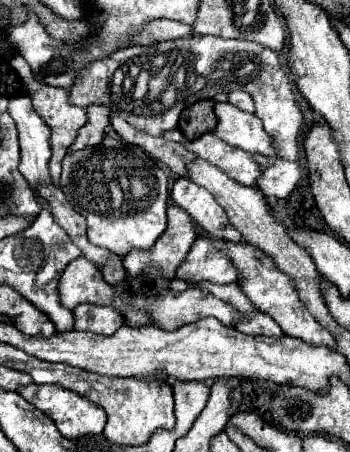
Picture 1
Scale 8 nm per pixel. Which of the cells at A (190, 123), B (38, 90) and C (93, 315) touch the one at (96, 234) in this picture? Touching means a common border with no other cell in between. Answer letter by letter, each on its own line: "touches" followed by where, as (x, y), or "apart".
A: apart
B: touches (61, 170)
C: apart

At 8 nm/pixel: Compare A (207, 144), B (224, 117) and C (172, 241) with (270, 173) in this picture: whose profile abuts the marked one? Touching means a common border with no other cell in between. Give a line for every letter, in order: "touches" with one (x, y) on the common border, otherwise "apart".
A: touches (262, 169)
B: touches (265, 155)
C: apart

